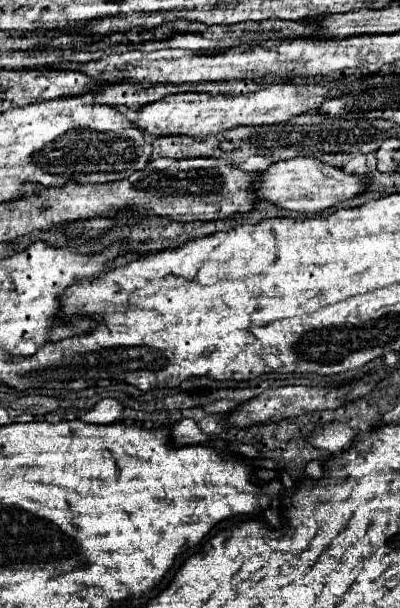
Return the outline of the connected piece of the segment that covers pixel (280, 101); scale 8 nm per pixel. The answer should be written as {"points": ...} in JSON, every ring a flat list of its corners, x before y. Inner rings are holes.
{"points":[[271,84,255,94,241,94,241,96,229,96,229,94,203,94,203,92,181,92,181,94,169,94,163,96,157,102,145,104,137,110,137,120,133,126,137,126,141,132,153,134,153,136,189,136,189,138,209,138,217,136,219,132,225,132,235,126,259,126,259,124,279,124,287,122,299,114,317,110,321,102,329,96,339,96,339,88,327,88,327,86,293,86,293,84]]}

